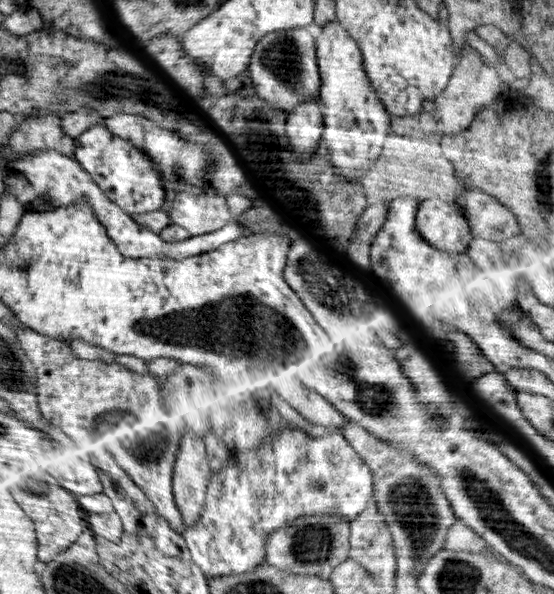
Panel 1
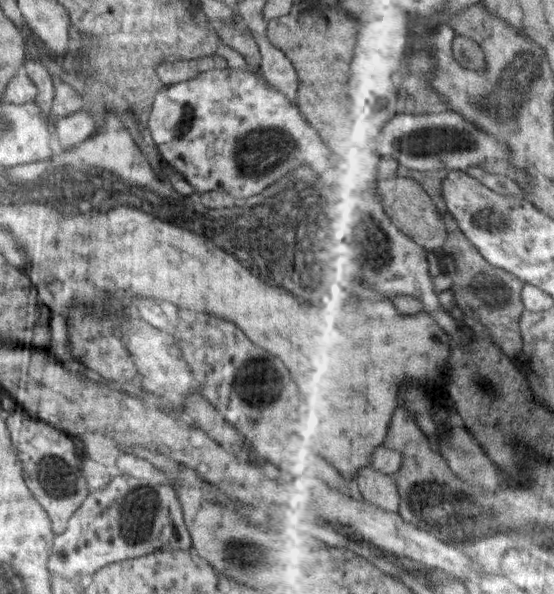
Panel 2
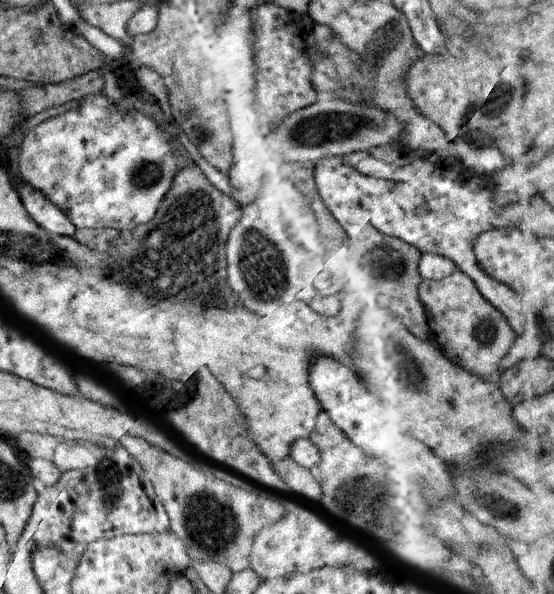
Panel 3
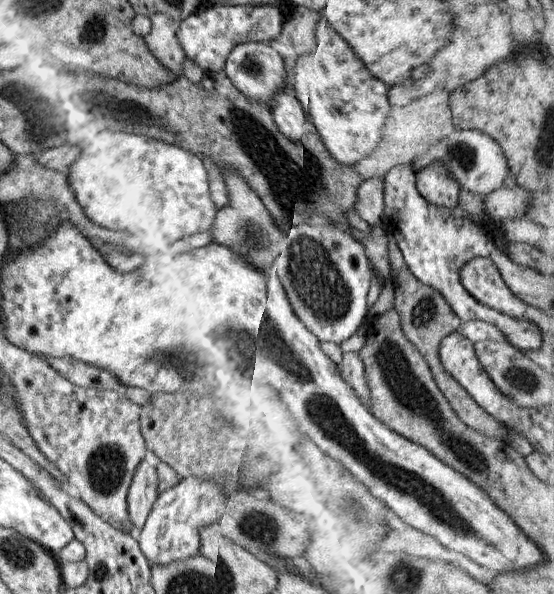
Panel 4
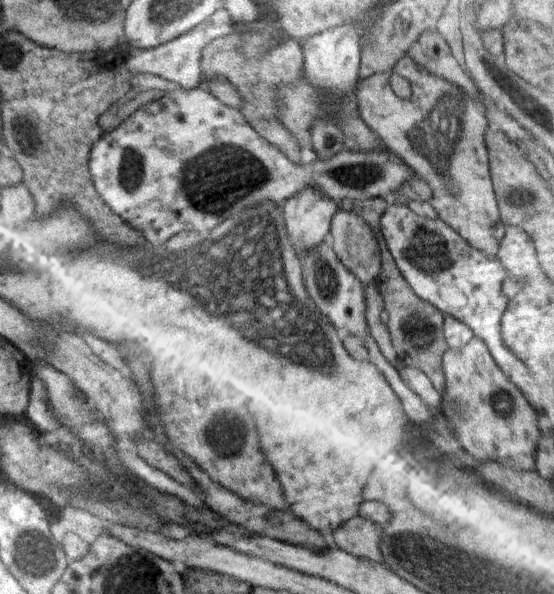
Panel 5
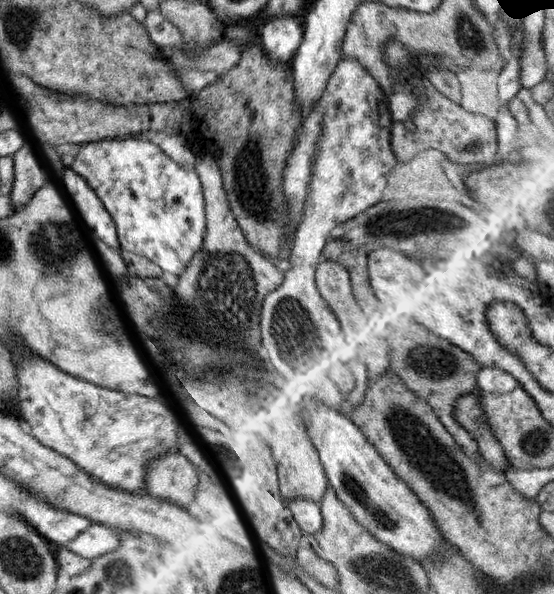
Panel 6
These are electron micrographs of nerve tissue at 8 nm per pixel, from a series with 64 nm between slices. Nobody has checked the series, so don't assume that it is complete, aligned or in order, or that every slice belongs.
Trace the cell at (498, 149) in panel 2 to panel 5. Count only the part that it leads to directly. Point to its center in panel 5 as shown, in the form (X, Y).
(181, 162)

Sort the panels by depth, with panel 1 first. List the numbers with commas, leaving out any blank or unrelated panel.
1, 4, 6, 3, 2, 5

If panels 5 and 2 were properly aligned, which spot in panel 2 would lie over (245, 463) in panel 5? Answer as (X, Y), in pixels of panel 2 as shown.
(269, 414)

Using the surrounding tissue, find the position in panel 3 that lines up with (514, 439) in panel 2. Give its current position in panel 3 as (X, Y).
(432, 412)

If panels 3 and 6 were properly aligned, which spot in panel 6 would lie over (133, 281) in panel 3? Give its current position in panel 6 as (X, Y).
(183, 327)

